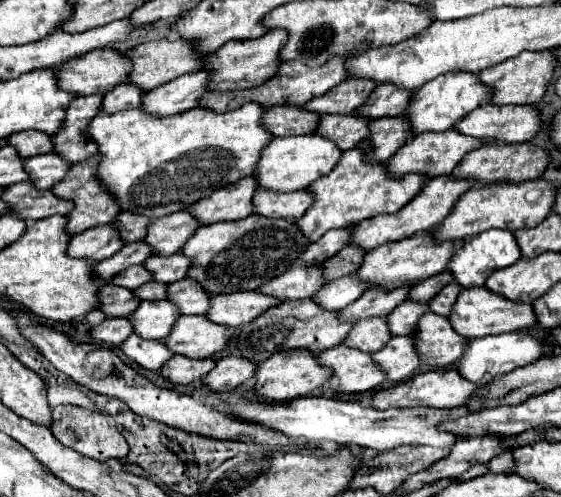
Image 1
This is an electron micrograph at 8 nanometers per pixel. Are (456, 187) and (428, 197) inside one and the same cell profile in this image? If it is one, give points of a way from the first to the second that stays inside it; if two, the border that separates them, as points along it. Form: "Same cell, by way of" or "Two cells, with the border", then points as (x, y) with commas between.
Same cell, by way of (441, 190)

